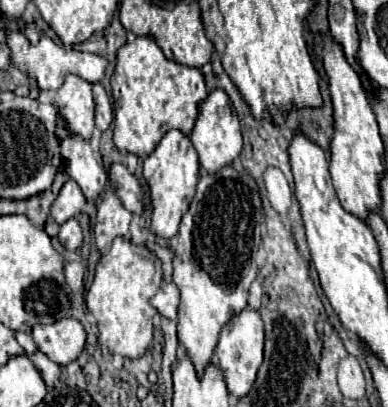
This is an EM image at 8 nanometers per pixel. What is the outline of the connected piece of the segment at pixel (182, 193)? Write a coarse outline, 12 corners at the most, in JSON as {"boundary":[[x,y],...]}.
{"boundary":[[169,130],[143,160],[151,228],[173,238],[195,196],[199,158]]}

